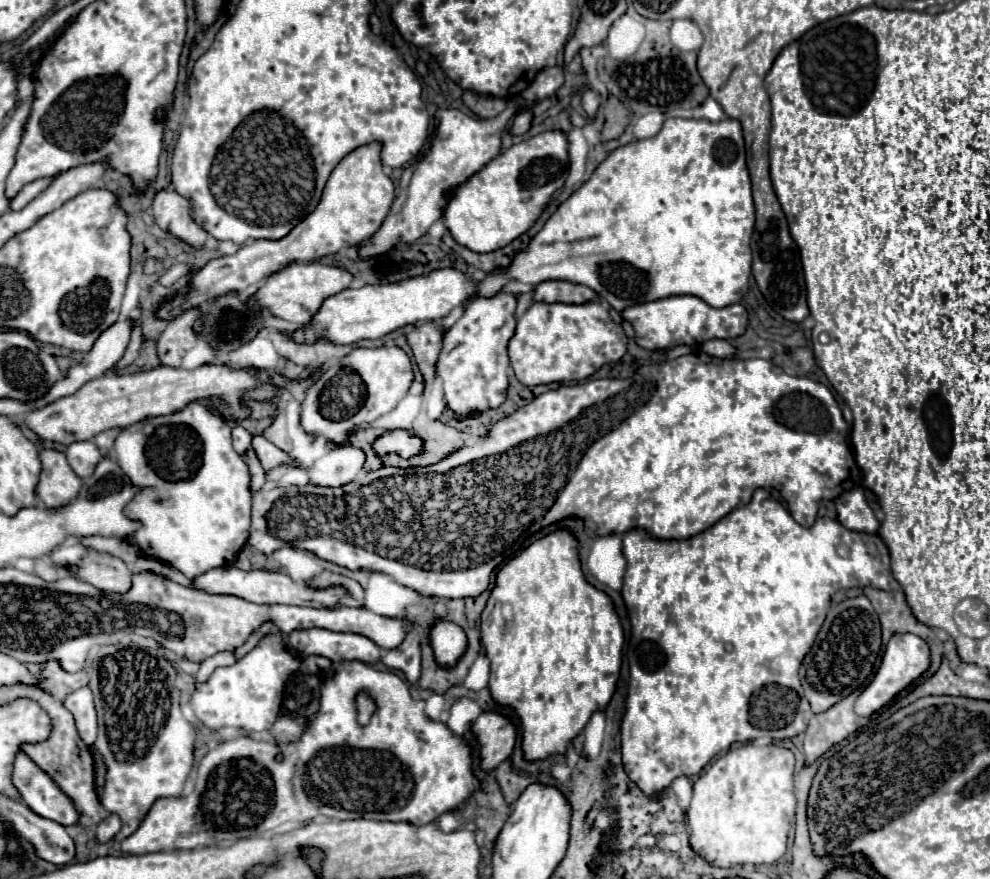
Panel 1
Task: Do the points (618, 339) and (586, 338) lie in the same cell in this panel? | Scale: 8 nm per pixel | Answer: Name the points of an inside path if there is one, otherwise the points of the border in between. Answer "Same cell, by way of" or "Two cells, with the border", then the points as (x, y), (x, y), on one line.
Same cell, by way of (602, 332)

